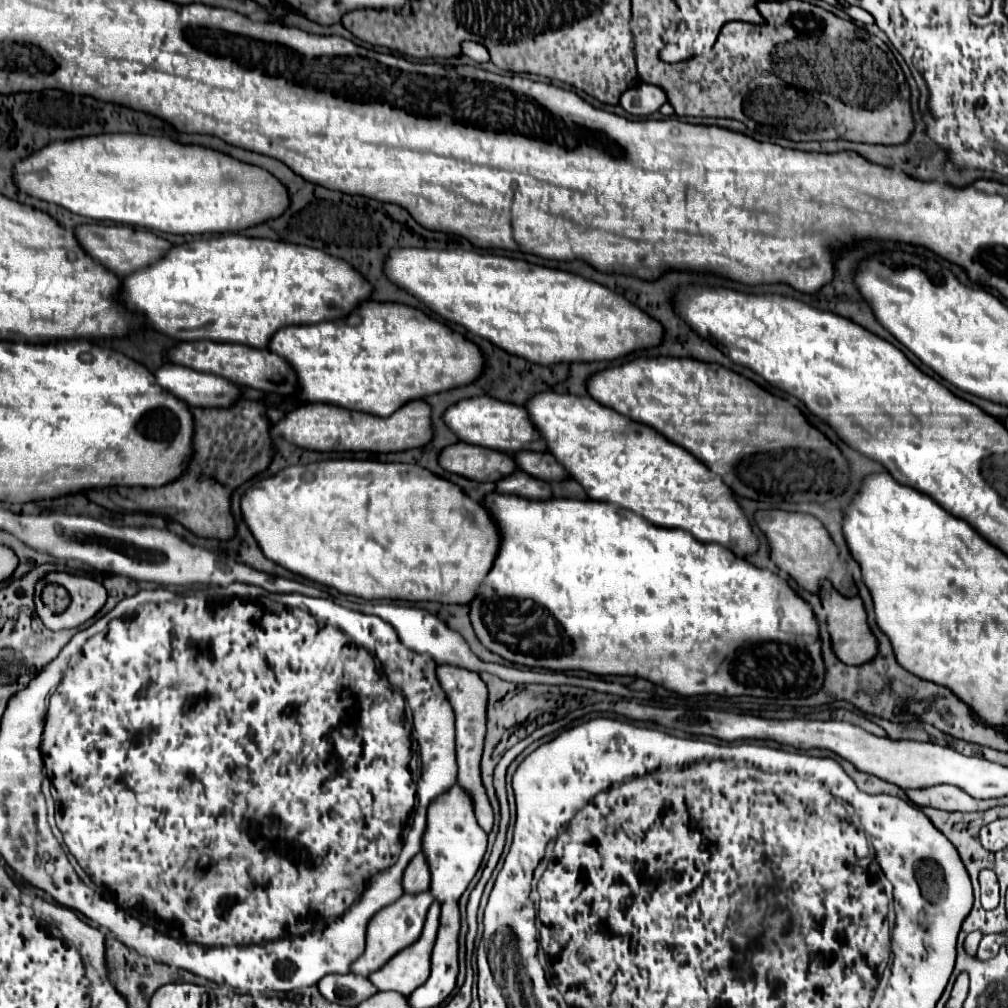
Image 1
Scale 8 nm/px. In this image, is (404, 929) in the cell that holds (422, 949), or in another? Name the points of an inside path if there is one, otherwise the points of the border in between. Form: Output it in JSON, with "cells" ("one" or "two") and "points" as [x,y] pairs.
{"cells":"two","points":[[384,966],[394,955],[398,954],[398,951],[402,951],[404,947],[409,947],[420,938],[422,929],[425,927],[427,912],[433,902]]}

